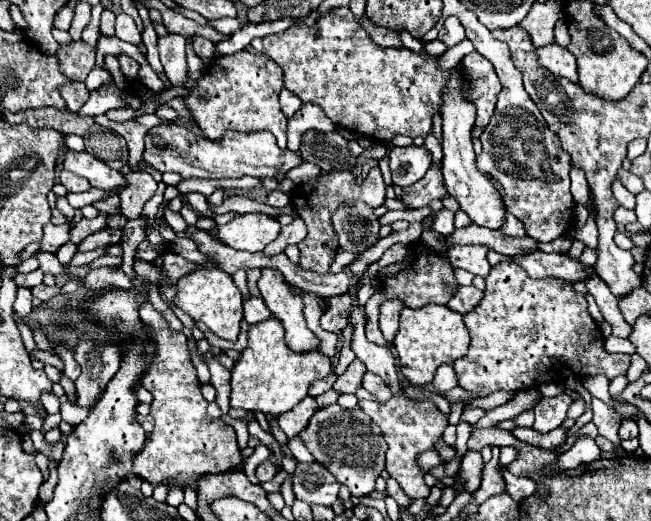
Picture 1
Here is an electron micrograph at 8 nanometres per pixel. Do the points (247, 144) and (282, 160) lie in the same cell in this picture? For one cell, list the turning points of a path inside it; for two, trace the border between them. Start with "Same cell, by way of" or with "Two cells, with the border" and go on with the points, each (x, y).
Same cell, by way of (261, 157)

